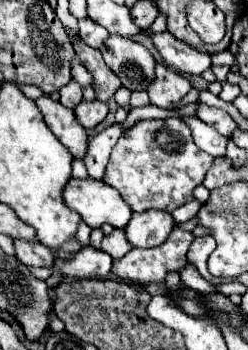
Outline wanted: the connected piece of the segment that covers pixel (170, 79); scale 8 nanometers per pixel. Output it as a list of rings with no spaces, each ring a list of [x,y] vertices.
[[[158,63],[156,79],[148,86],[147,92],[152,104],[163,109],[178,109],[190,89],[192,85],[188,83],[188,79]]]

